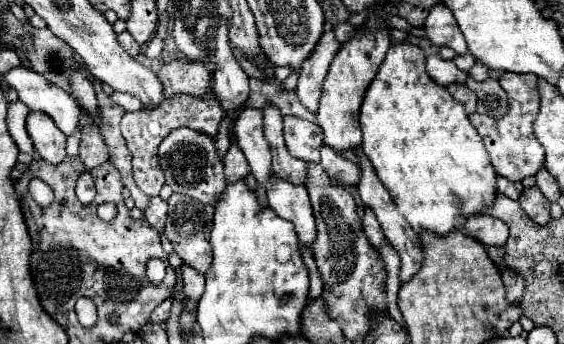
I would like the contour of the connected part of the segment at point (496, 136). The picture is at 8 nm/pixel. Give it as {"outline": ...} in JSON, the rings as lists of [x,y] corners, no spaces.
{"outline":[[[503,73],[499,77],[499,83],[507,93],[507,101],[509,101],[507,115],[503,119],[493,119],[493,117],[483,117],[483,115],[475,113],[475,115],[471,115],[471,123],[477,127],[479,135],[483,137],[485,149],[491,155],[497,175],[501,175],[509,181],[521,181],[525,177],[537,175],[537,171],[545,163],[543,145],[533,135],[533,121],[537,119],[537,113],[539,113],[537,77],[535,75]]]}

